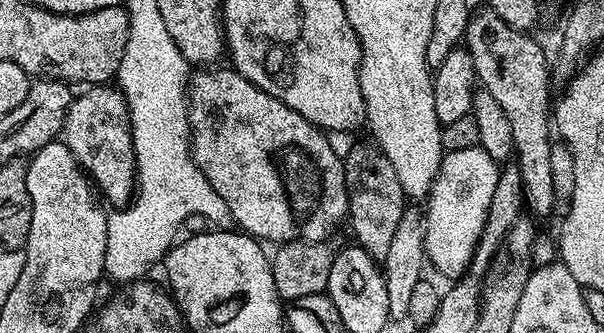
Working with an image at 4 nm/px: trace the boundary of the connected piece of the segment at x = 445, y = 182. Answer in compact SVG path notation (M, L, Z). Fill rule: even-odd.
M475 148L466 151L445 152L440 160L438 175L432 181L428 190L426 204L426 253L430 265L444 277L456 279L465 272L466 266L476 249L478 239L484 230L486 211L490 207L490 199L494 196L494 187L500 178L498 163L484 149ZM451 241L464 241L460 245L460 253L452 253L447 257L440 253L439 245L448 245Z

